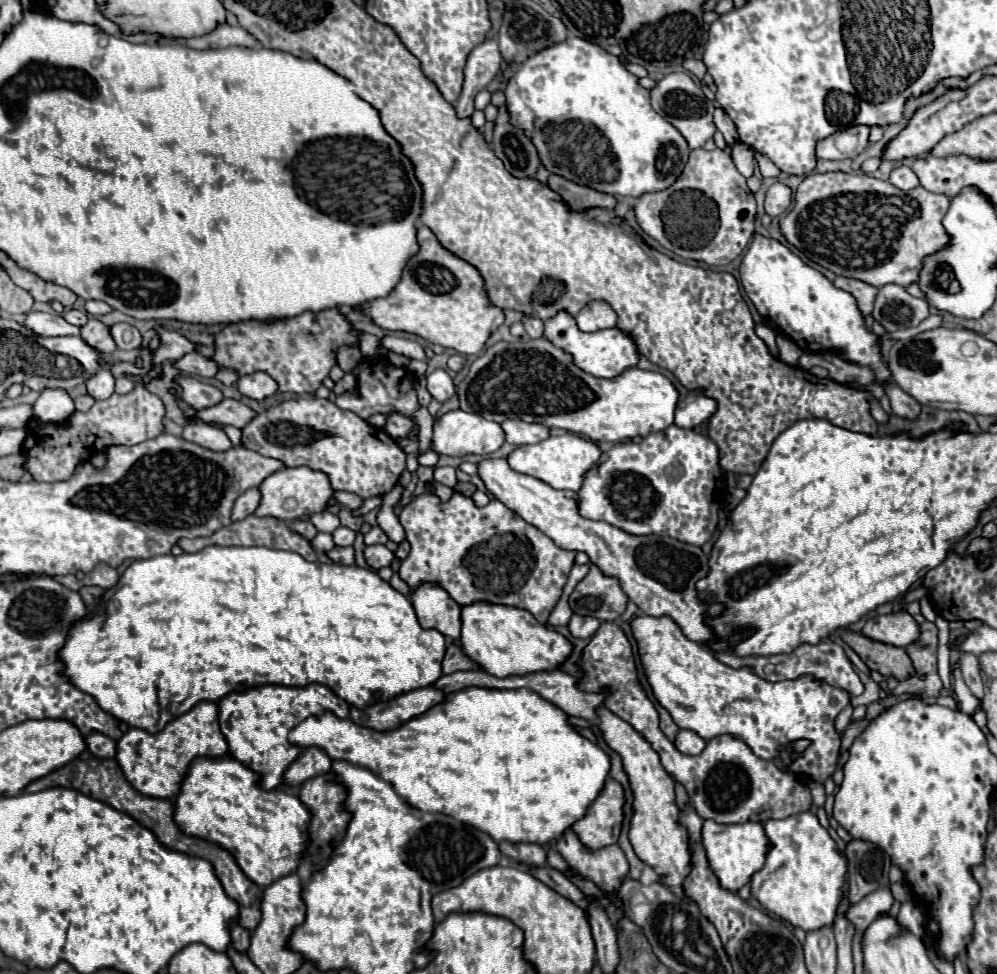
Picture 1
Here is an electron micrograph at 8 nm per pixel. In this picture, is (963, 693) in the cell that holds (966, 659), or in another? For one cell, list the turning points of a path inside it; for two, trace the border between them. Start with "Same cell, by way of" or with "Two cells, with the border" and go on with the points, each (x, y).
Two cells, with the border (959, 662), (965, 684), (971, 690), (971, 694), (977, 700), (982, 701)

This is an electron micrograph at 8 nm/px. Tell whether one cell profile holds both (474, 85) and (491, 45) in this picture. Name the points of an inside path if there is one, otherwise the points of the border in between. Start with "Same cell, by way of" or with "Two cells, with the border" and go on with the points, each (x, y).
Same cell, by way of (473, 63)

